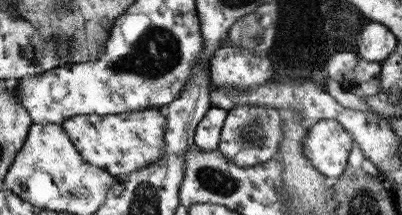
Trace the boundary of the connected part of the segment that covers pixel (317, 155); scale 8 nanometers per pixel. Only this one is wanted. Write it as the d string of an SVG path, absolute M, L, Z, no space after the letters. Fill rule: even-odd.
M319 120L305 139L306 157L320 173L328 177L342 176L349 165L346 161L352 143L351 134L338 121Z

